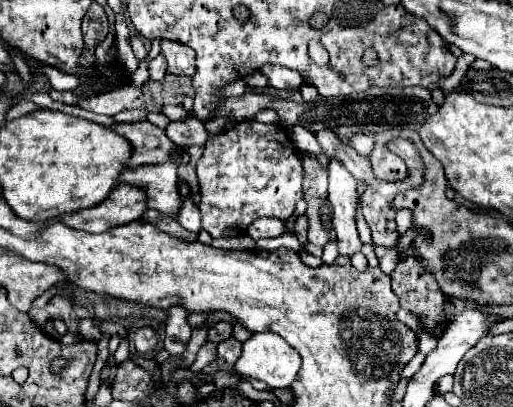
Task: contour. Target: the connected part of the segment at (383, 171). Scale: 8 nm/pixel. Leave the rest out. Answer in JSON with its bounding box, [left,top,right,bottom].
[369,133,409,183]

